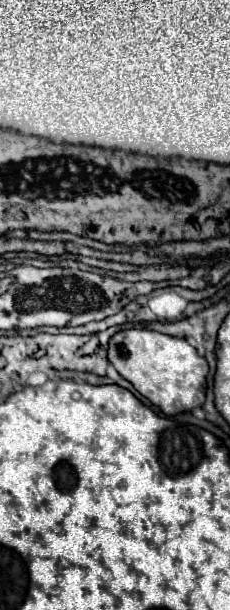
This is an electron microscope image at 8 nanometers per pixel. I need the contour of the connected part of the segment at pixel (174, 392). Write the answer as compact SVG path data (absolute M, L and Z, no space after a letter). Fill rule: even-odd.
M121 329L109 339L109 361L121 377L131 381L133 387L155 407L159 407L165 415L179 415L183 411L191 411L193 407L201 407L205 401L205 377L209 371L207 361L183 337L163 335L151 329Z

